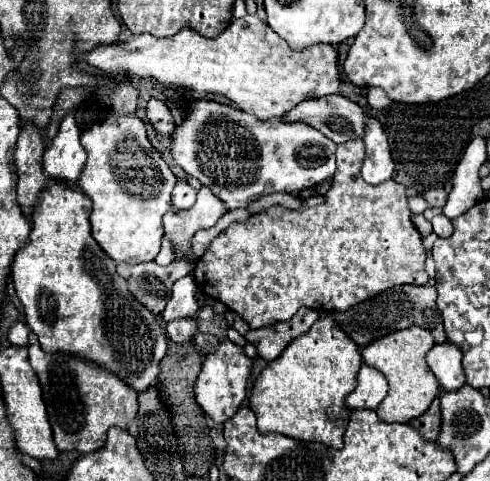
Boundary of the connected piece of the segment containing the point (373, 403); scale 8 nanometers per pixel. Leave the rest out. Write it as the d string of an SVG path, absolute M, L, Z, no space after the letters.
M361 365L357 387L347 395L349 409L375 409L387 395L387 379L369 365Z

